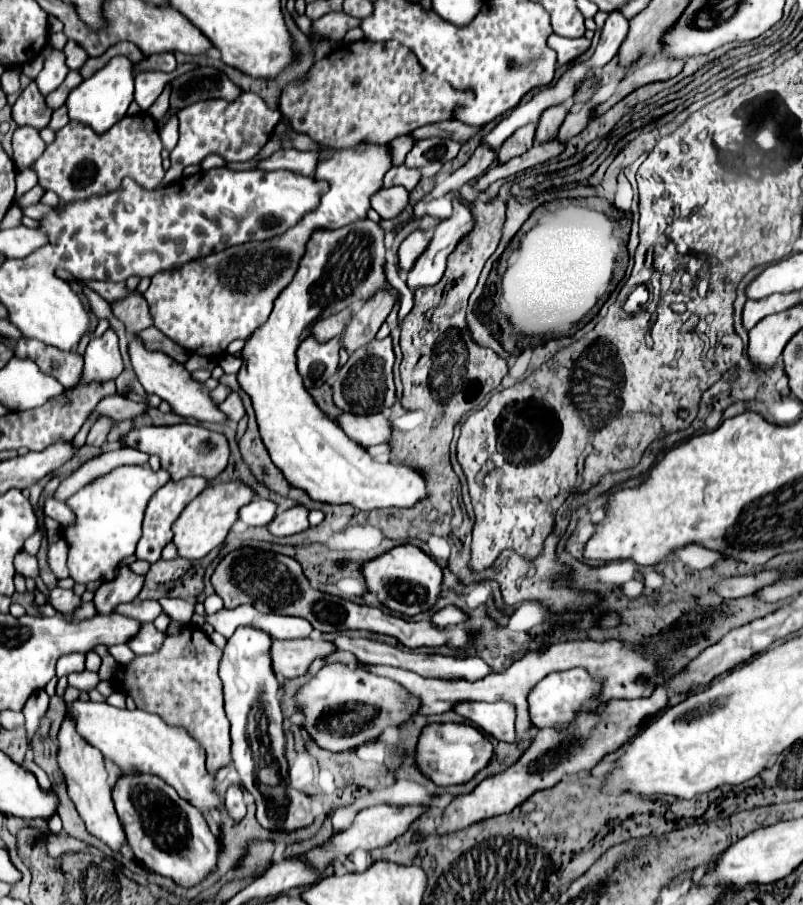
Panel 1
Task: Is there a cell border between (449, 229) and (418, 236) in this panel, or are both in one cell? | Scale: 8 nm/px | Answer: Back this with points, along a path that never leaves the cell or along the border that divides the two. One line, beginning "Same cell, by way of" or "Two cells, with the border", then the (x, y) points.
Two cells, with the border (405, 275), (412, 271), (417, 259), (420, 258), (423, 251), (429, 246), (429, 241)

